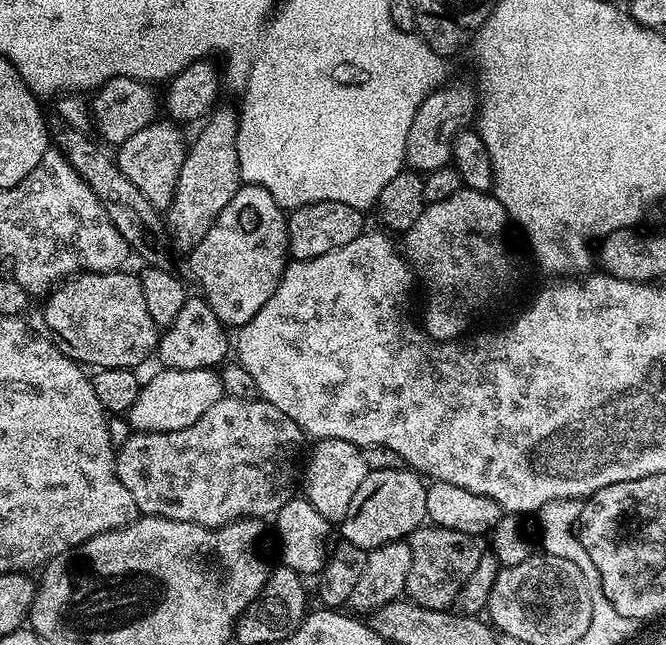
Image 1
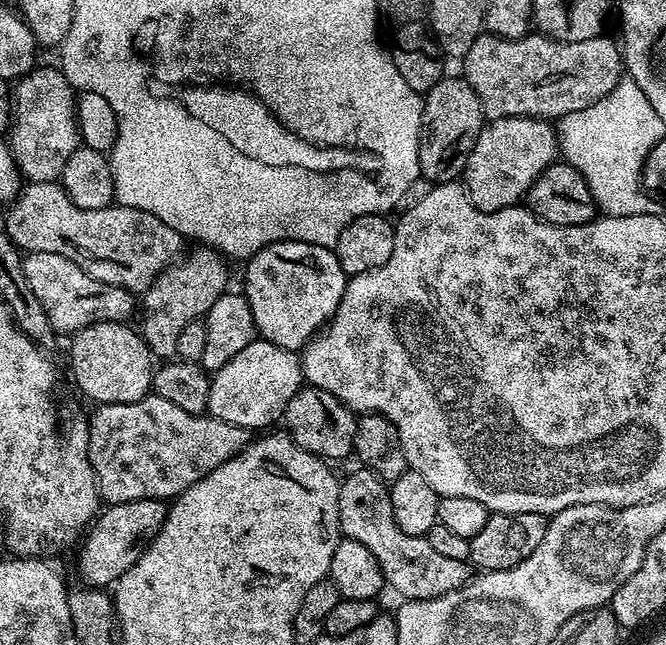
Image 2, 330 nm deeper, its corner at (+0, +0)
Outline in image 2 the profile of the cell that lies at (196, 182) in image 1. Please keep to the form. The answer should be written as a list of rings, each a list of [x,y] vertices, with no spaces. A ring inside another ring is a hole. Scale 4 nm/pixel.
[[[208,246],[197,249],[175,261],[143,293],[144,322],[140,326],[140,333],[157,359],[171,359],[176,353],[182,330],[190,322],[206,316],[214,302],[228,290],[228,270],[221,253]]]

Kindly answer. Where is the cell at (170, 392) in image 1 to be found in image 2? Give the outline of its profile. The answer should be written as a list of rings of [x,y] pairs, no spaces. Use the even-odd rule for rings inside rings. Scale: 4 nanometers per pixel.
[[[258,338],[250,342],[242,354],[234,354],[234,358],[226,362],[222,370],[211,373],[206,412],[215,420],[230,422],[234,426],[268,430],[273,427],[271,424],[275,420],[279,421],[283,417],[287,403],[305,384],[304,371],[297,353]]]

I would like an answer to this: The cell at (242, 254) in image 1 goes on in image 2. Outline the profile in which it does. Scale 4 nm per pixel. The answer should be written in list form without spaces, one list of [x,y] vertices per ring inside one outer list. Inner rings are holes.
[[[280,240],[258,250],[246,267],[242,294],[250,302],[259,339],[294,353],[336,315],[349,282],[333,249],[297,240]]]

